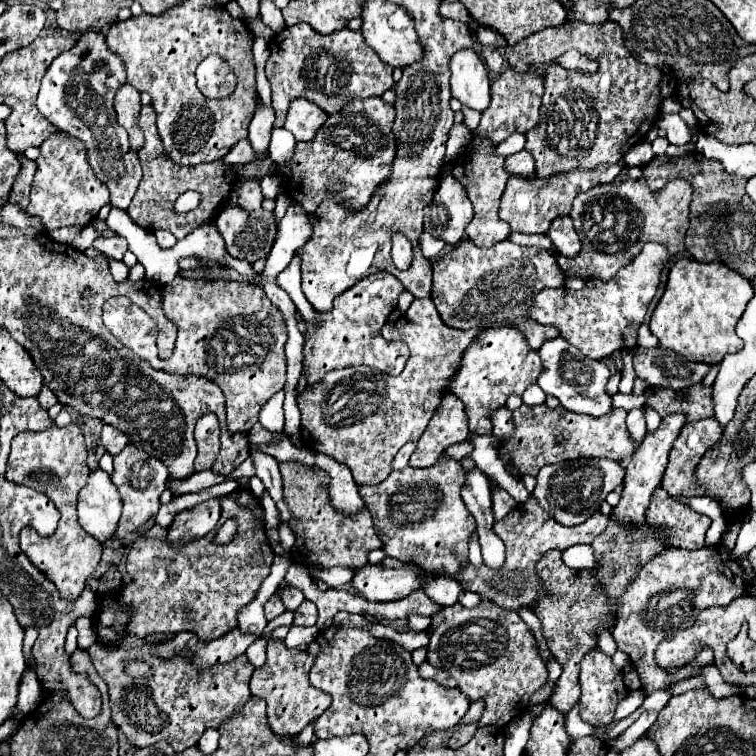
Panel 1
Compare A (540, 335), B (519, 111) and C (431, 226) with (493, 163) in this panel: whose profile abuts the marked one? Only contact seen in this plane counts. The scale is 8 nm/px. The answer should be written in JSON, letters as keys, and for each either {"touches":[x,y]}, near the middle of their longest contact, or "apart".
{"A":{"touches":[484,247]},"B":{"touches":[483,141]},"C":{"touches":[467,195]}}

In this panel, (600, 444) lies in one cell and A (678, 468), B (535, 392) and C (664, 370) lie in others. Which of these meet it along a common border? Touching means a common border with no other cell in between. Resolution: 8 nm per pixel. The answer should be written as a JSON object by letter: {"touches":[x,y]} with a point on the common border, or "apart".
{"A":"apart","B":{"touches":[532,405]},"C":"apart"}

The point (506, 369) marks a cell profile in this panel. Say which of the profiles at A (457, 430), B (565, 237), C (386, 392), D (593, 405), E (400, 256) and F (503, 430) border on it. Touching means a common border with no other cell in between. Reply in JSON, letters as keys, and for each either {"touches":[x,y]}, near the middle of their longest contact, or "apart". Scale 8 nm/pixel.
{"A":{"touches":[464,408]},"B":"apart","C":{"touches":[459,359]},"D":{"touches":[541,365]},"E":"apart","F":{"touches":[491,418]}}

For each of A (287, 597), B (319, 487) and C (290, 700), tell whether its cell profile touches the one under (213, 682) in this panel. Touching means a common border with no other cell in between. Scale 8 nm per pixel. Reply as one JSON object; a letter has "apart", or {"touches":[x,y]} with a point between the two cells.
{"A":"apart","B":"apart","C":{"touches":[249,681]}}

